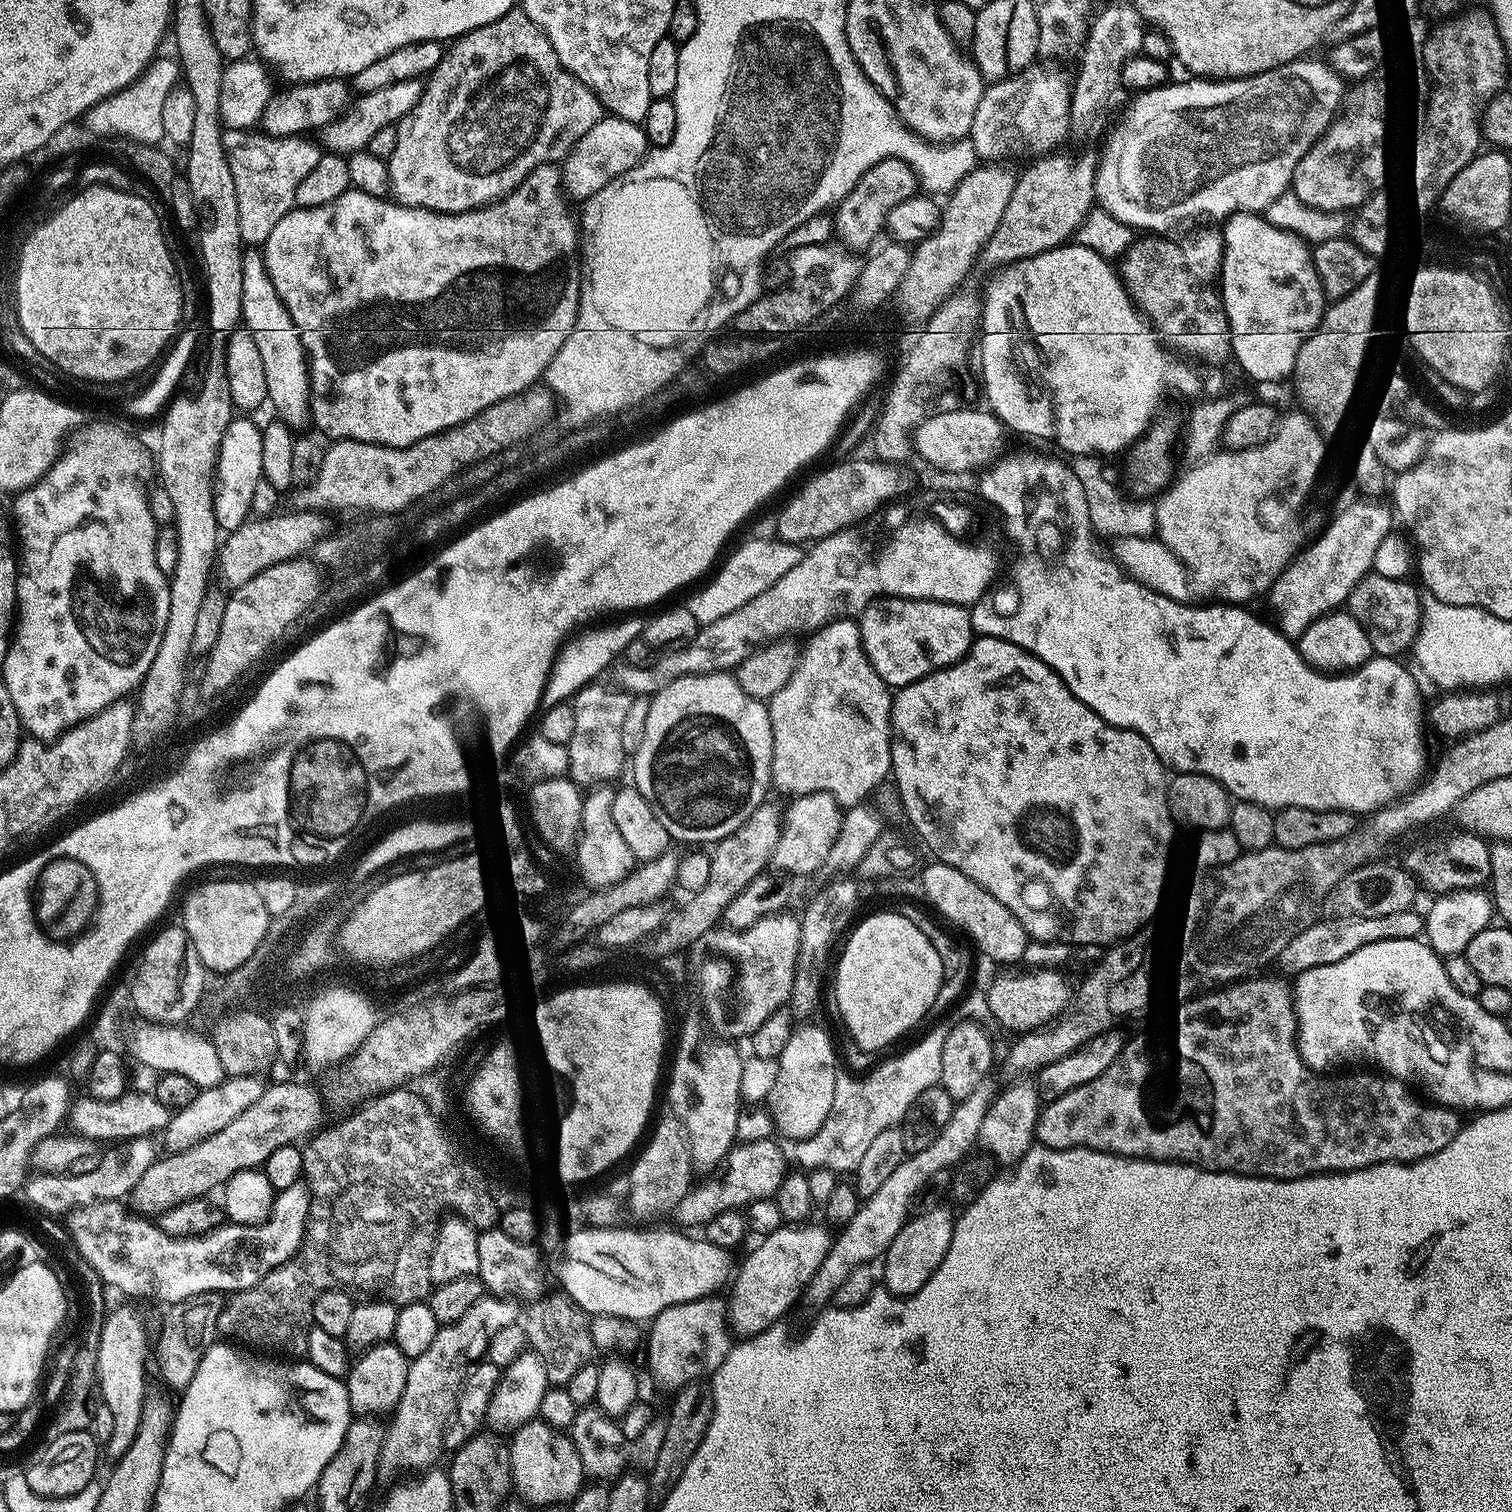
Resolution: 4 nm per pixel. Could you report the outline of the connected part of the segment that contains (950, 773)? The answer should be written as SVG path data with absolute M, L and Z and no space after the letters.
M980 636L973 639L972 644L968 648L968 652L961 658L957 664L951 664L949 668L940 668L936 672L930 673L928 676L918 678L914 682L910 682L902 689L899 689L892 697L892 771L891 779L896 779L895 791L898 793L898 804L908 815L908 820L912 823L912 828L918 835L924 839L924 844L933 852L935 859L942 864L954 866L954 870L962 870L962 874L966 874L966 878L970 878L974 882L978 882L978 886L982 886L982 890L986 890L990 894L994 894L994 898L998 898L998 902L1002 902L1002 906L1006 906L1006 910L1010 910L1010 914L1014 914L1014 918L1018 918L1018 922L1024 928L1024 932L1033 941L1042 943L1066 943L1071 946L1077 944L1104 944L1108 946L1117 938L1127 937L1129 934L1137 931L1136 915L1144 912L1147 908L1152 908L1160 900L1160 895L1164 892L1164 883L1168 880L1168 859L1172 856L1172 843L1176 840L1176 831L1178 825L1172 818L1172 811L1168 805L1168 782L1169 773L1166 771L1164 761L1158 758L1158 754L1154 754L1154 750L1150 746L1150 742L1146 742L1146 738L1142 738L1142 734L1138 734L1133 728L1119 728L1110 722L1103 720L1094 710L1090 710L1090 706L1083 704L1077 696L1070 690L1070 686L1066 686L1066 682L1061 676L1055 672L1050 665L1042 662L1036 657L1035 652L1028 652L1025 648L1019 648L1017 644L1012 644L1009 640L999 640L993 636Z

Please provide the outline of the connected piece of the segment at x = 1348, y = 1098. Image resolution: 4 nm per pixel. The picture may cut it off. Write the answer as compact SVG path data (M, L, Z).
M1245 978L1239 982L1233 983L1231 986L1223 987L1221 990L1212 990L1207 994L1197 995L1195 998L1185 1000L1179 1005L1180 1008L1176 1012L1176 1017L1161 1030L1157 1036L1136 1036L1132 1041L1125 1043L1120 1049L1118 1058L1113 1064L1102 1074L1098 1074L1098 1078L1094 1078L1094 1082L1086 1082L1086 1086L1078 1086L1074 1090L1070 1090L1066 1094L1062 1094L1062 1098L1057 1100L1049 1100L1040 1109L1040 1117L1036 1119L1036 1130L1034 1133L1035 1139L1039 1141L1043 1147L1053 1148L1054 1150L1066 1150L1067 1148L1089 1148L1095 1152L1109 1152L1115 1156L1126 1156L1137 1160L1166 1160L1177 1164L1195 1164L1198 1168L1204 1168L1207 1172L1232 1172L1236 1176L1261 1176L1263 1180L1301 1180L1304 1176L1315 1176L1317 1174L1335 1174L1337 1172L1357 1172L1363 1168L1369 1168L1375 1164L1410 1164L1413 1161L1421 1160L1432 1154L1438 1154L1438 1150L1442 1150L1442 1146L1450 1146L1458 1139L1462 1131L1462 1119L1459 1111L1450 1108L1441 1108L1435 1102L1425 1102L1419 1095L1414 1094L1413 1089L1409 1085L1402 1083L1391 1076L1383 1074L1375 1074L1376 1076L1348 1076L1345 1080L1331 1080L1331 1075L1324 1074L1319 1080L1317 1073L1305 1064L1304 1059L1300 1057L1300 1049L1298 1047L1298 1025L1296 1023L1296 1006L1294 1003L1294 992L1284 980L1256 980L1260 978Z

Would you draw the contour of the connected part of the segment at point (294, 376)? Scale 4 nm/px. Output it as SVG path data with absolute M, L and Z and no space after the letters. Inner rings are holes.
M245 247L242 258L242 324L254 334L254 343L262 357L262 367L266 373L267 403L277 417L293 430L304 430L310 424L310 373L304 351L304 343L294 326L294 318L286 310L282 298L278 298L278 290L274 290L274 282L270 282L270 274L266 270L264 253L259 247Z

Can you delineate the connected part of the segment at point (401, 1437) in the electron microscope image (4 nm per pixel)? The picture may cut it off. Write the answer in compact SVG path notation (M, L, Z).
M485 1296L470 1306L465 1314L462 1314L458 1322L441 1325L434 1336L430 1347L418 1358L409 1361L408 1373L406 1374L406 1390L402 1390L402 1398L396 1403L391 1413L392 1421L386 1424L384 1441L380 1447L380 1466L378 1476L381 1481L392 1480L395 1476L404 1476L407 1472L420 1474L431 1469L432 1464L439 1458L440 1452L445 1451L444 1429L448 1427L453 1416L456 1415L456 1403L460 1397L460 1390L464 1386L464 1380L468 1377L470 1367L481 1361L486 1355L491 1338L501 1328L512 1325L517 1321L517 1303L501 1297Z

